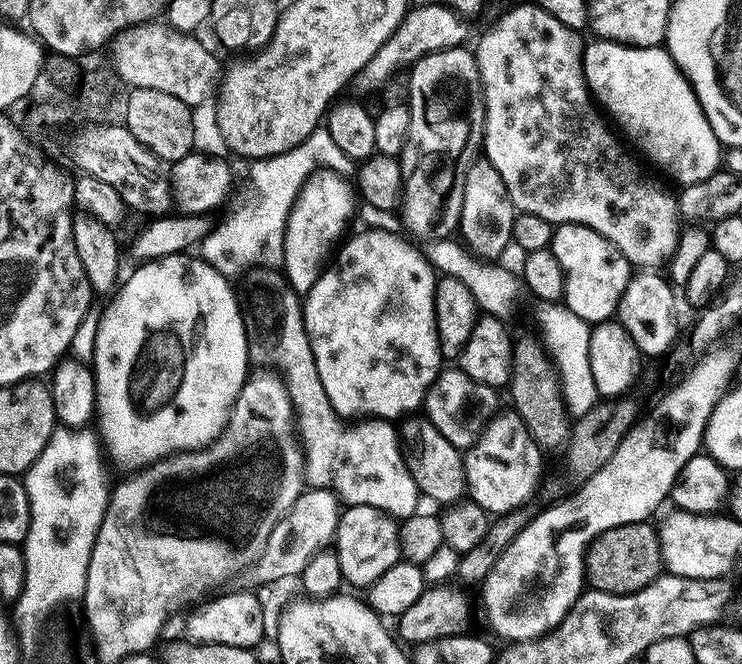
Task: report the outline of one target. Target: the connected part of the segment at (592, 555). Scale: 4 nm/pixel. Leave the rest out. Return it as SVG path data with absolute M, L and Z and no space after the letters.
M651 523L623 524L606 530L586 549L584 570L586 580L593 589L605 594L630 595L643 590L658 580L662 572L660 537Z

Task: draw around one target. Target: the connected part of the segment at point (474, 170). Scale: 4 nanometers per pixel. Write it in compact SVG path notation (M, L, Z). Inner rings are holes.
M483 158L477 159L469 164L468 173L466 174L466 182L464 183L463 193L458 201L460 205L460 222L458 225L459 235L464 235L464 240L477 252L479 259L484 262L499 261L500 251L504 247L509 247L512 238L512 218L514 209L512 201L508 199L508 194L504 190L502 178L494 166Z

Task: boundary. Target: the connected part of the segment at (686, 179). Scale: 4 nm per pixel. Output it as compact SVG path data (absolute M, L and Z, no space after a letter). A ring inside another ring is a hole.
M599 38L593 41L581 51L581 72L589 93L602 108L606 108L605 113L610 118L612 116L627 138L656 162L660 169L674 178L678 185L696 184L711 177L719 167L716 163L716 154L722 150L722 145L713 134L712 127L693 94L692 85L673 62L667 49L661 45L636 48Z

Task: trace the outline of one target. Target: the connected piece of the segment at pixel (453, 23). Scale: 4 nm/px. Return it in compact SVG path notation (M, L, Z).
M440 4L415 5L409 9L394 34L382 44L363 70L353 77L352 86L362 94L370 94L380 89L400 68L415 64L426 54L467 43L469 21L457 15L448 5Z

